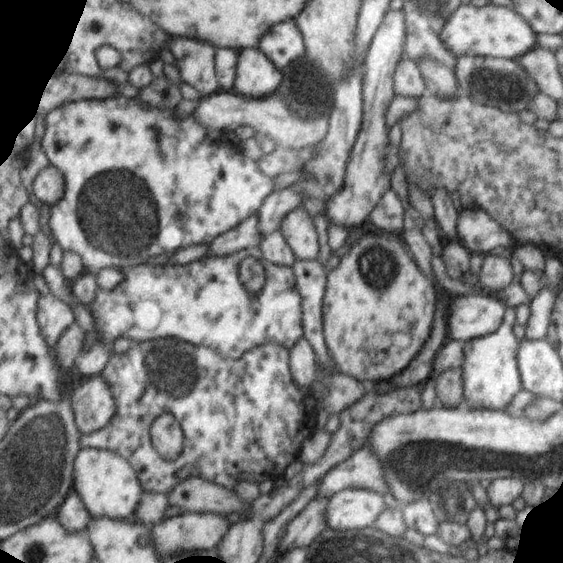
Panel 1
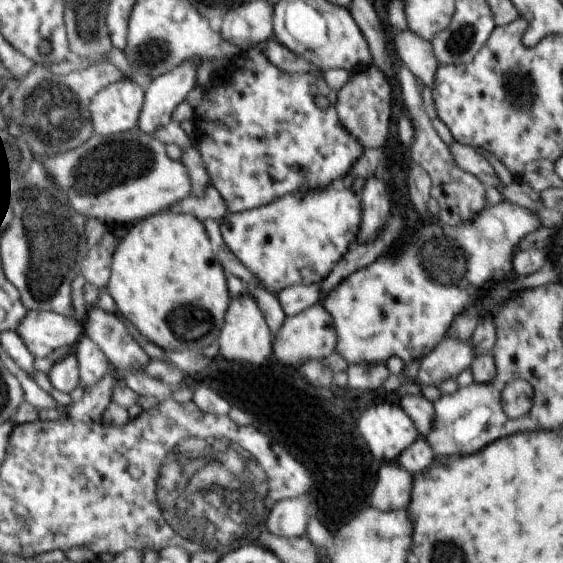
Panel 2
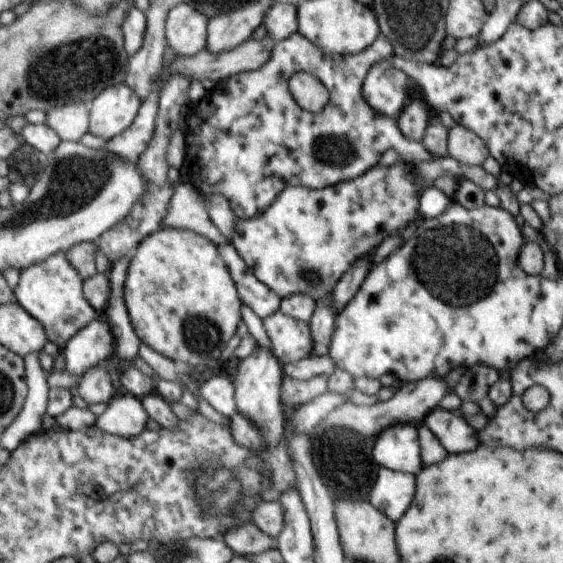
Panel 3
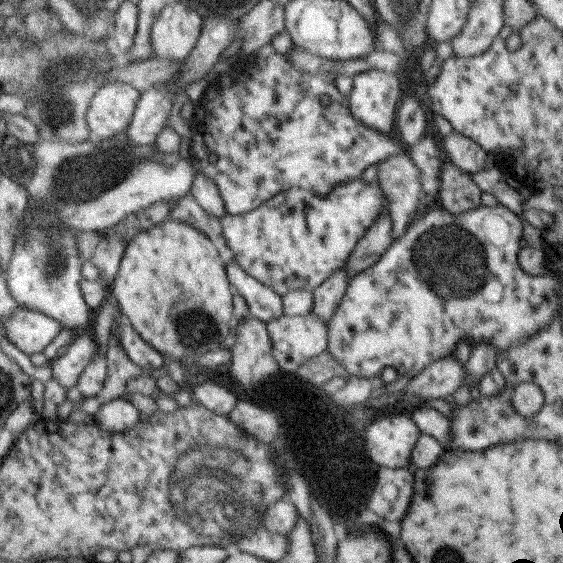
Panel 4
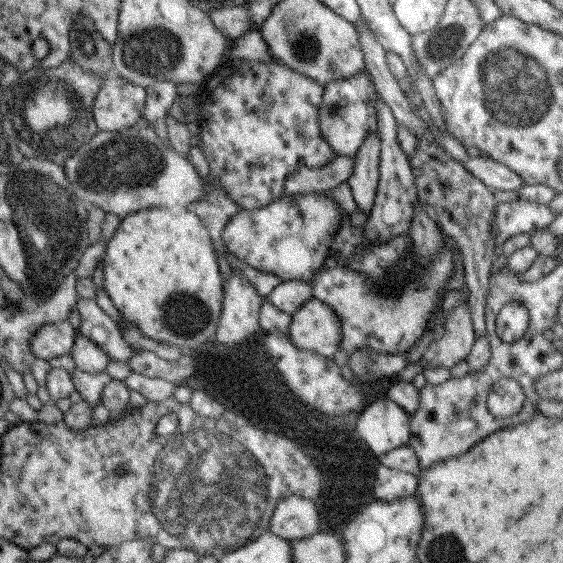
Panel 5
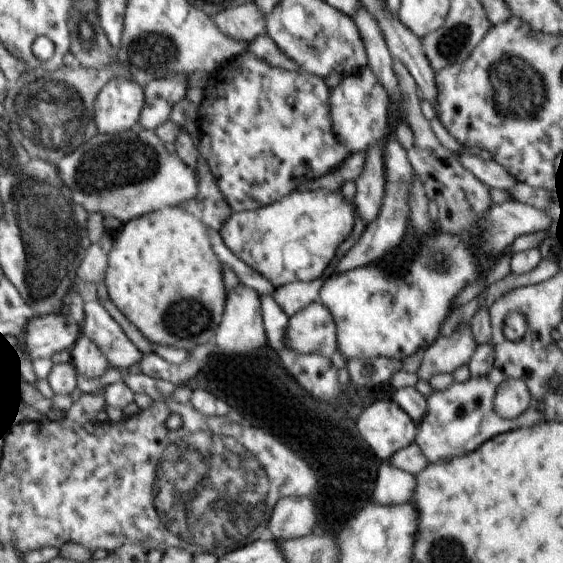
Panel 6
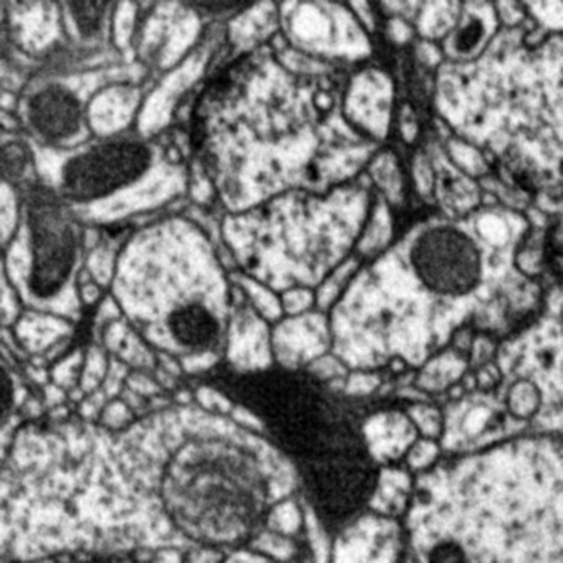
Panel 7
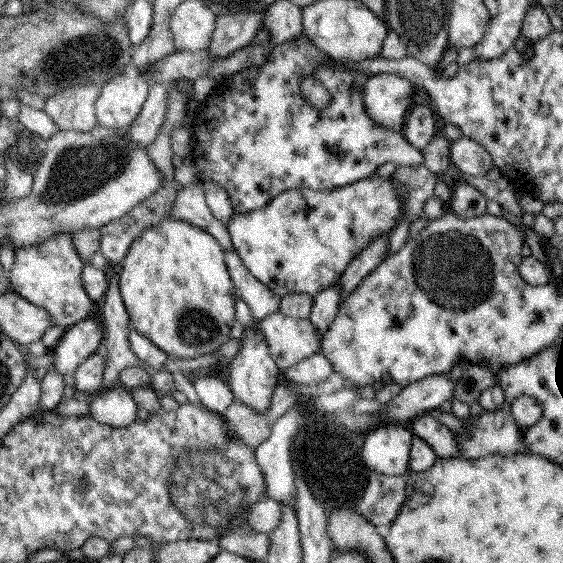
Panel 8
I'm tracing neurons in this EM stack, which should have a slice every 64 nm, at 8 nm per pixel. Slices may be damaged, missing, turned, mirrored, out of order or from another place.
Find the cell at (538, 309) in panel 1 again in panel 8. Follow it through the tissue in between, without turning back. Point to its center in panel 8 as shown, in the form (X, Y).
(24, 405)

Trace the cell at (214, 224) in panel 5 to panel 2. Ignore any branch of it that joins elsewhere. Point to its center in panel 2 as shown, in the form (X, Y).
(212, 207)

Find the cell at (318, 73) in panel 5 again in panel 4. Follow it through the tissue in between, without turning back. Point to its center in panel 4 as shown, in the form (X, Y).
(329, 27)

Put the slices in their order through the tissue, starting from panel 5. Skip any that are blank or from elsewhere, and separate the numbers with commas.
5, 6, 2, 7, 4, 8, 3, 1

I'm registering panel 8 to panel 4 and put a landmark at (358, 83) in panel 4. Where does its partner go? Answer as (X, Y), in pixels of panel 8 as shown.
(367, 87)

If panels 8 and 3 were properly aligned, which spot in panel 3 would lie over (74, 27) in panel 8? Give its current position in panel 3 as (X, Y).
(63, 36)

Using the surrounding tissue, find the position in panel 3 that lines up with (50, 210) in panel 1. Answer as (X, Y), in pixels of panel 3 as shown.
(519, 236)

